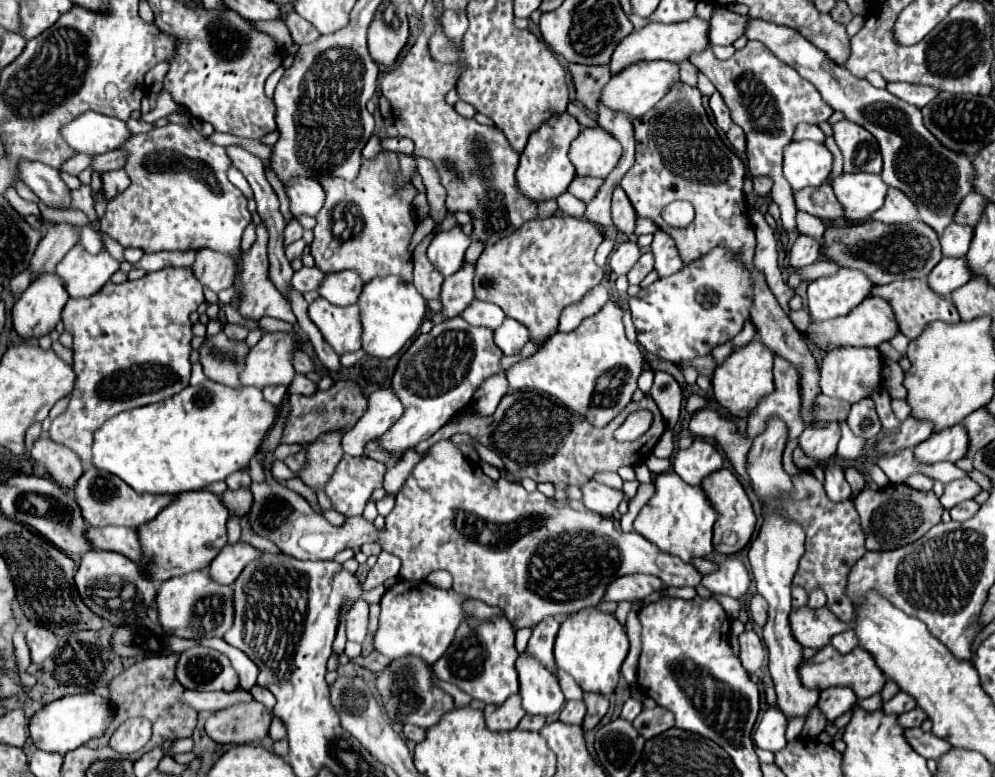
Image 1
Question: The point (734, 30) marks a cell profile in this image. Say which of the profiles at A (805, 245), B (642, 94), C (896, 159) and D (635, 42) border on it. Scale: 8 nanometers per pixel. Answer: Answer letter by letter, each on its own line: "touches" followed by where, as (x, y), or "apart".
A: apart
B: apart
C: touches (747, 27)
D: touches (708, 34)

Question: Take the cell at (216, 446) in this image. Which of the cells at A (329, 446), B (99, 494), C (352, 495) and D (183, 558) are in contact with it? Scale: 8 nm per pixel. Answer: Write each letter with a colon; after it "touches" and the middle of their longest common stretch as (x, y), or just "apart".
A: apart
B: touches (129, 484)
C: apart
D: touches (190, 490)

